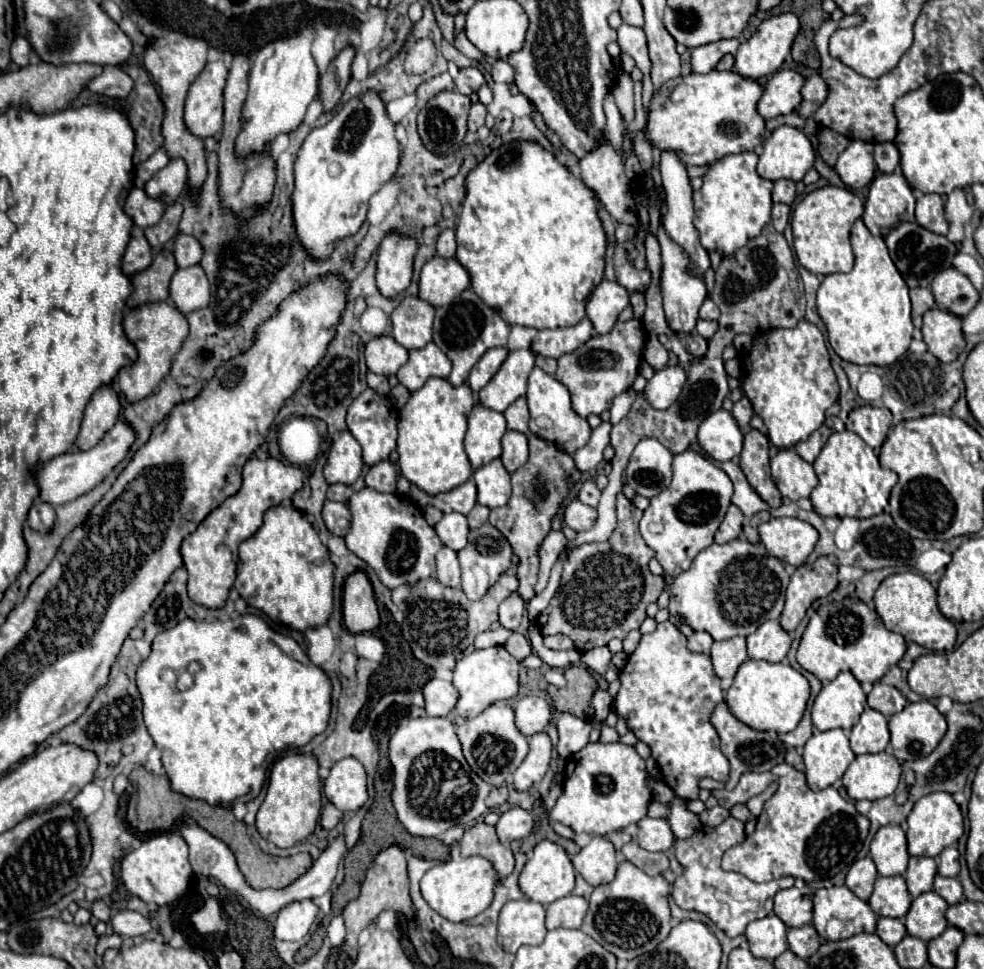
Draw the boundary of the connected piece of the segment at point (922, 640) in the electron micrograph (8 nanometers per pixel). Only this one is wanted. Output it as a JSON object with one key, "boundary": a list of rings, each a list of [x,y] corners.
{"boundary":[[[901,572],[887,576],[875,592],[877,614],[887,630],[901,634],[907,643],[917,642],[923,648],[937,652],[951,652],[957,640],[957,628],[937,608],[937,592],[927,578],[915,572]]]}

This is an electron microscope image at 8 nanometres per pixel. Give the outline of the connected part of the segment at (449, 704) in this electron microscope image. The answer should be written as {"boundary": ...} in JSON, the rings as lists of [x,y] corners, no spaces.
{"boundary":[[[452,673],[434,677],[423,686],[425,712],[427,716],[447,716],[459,698],[459,692],[452,683]]]}

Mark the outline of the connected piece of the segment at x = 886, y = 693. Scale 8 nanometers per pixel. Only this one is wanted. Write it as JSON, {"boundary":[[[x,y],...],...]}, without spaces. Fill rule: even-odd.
{"boundary":[[[877,682],[873,686],[873,690],[867,694],[867,704],[881,712],[883,716],[893,716],[897,712],[901,712],[907,704],[907,700],[903,698],[903,694],[895,688],[895,686],[889,686],[889,684],[883,684],[883,682]]]}

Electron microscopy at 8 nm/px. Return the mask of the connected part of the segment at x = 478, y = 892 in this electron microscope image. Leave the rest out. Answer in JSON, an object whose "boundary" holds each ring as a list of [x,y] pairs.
{"boundary":[[[483,856],[447,860],[425,872],[421,878],[421,894],[425,902],[443,918],[451,922],[467,922],[481,914],[493,900],[493,888],[497,882],[497,872],[491,862]]]}

